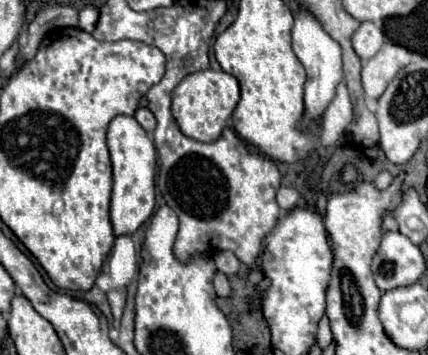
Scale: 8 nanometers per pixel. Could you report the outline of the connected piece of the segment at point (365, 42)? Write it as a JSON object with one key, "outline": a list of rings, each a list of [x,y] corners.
{"outline":[[[362,22],[352,36],[352,46],[364,62],[372,58],[372,54],[376,54],[376,50],[380,50],[382,44],[384,44],[384,34],[372,22]]]}

